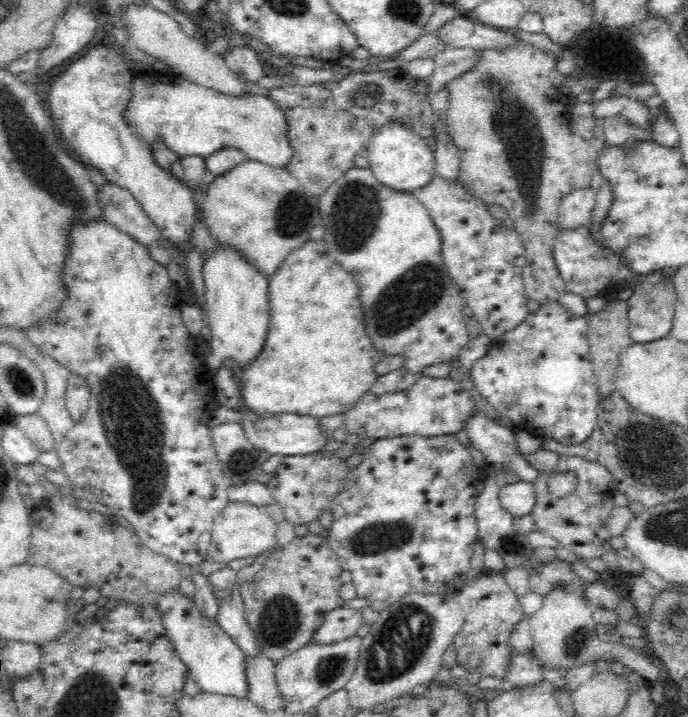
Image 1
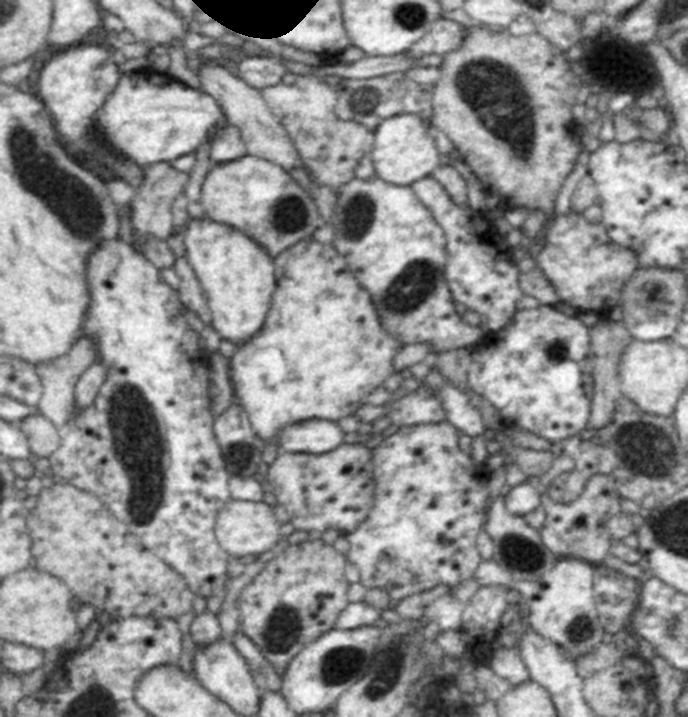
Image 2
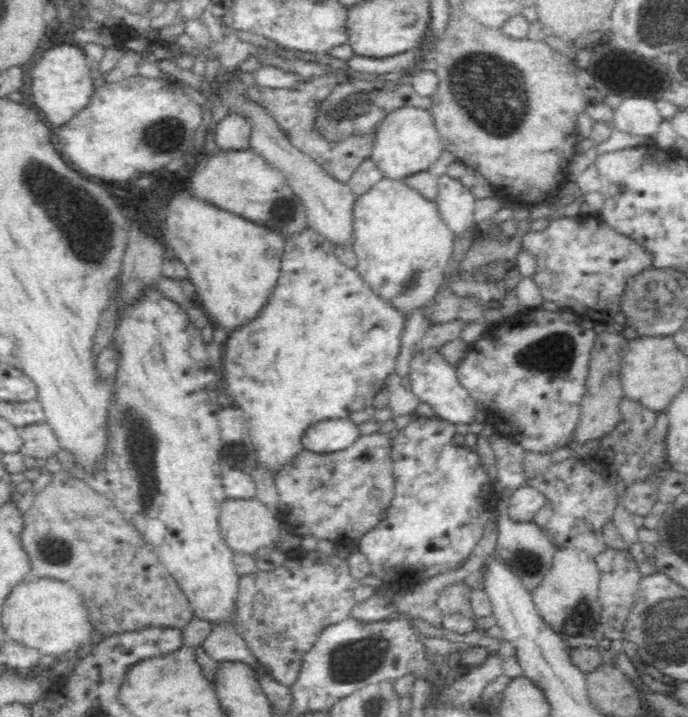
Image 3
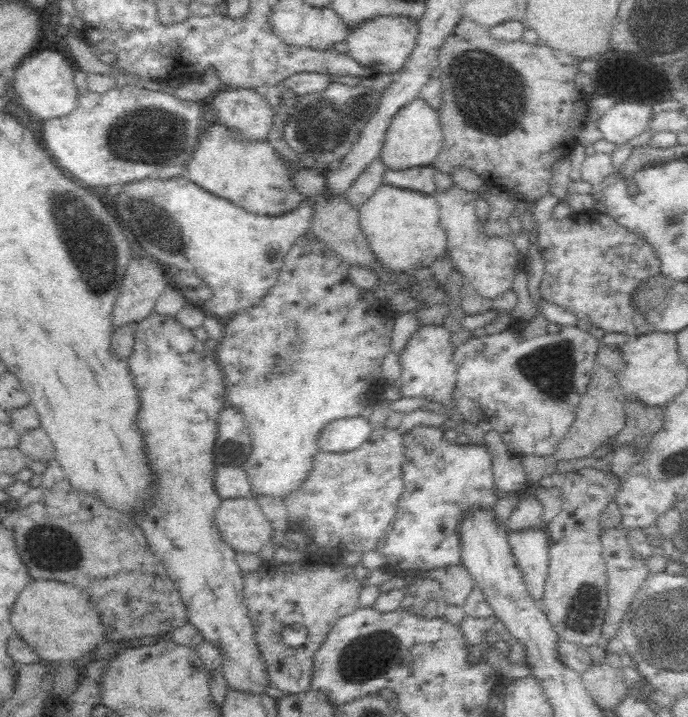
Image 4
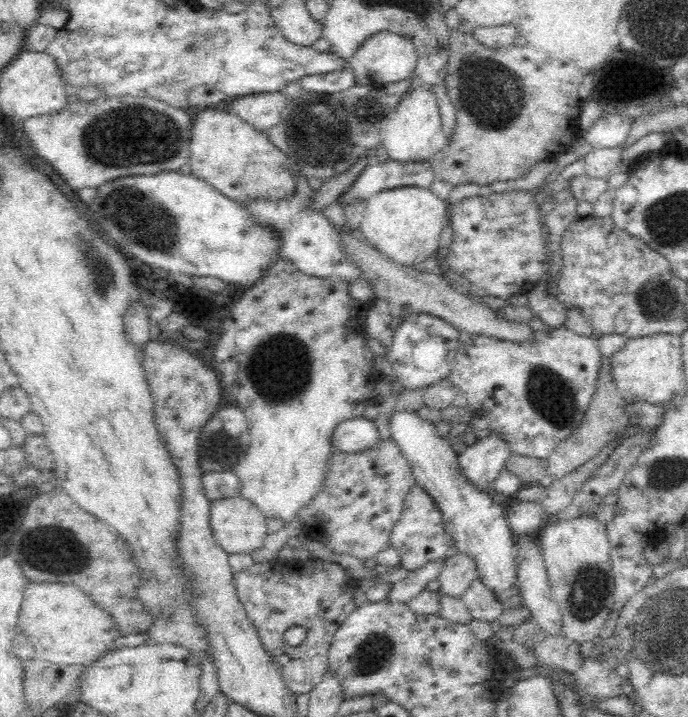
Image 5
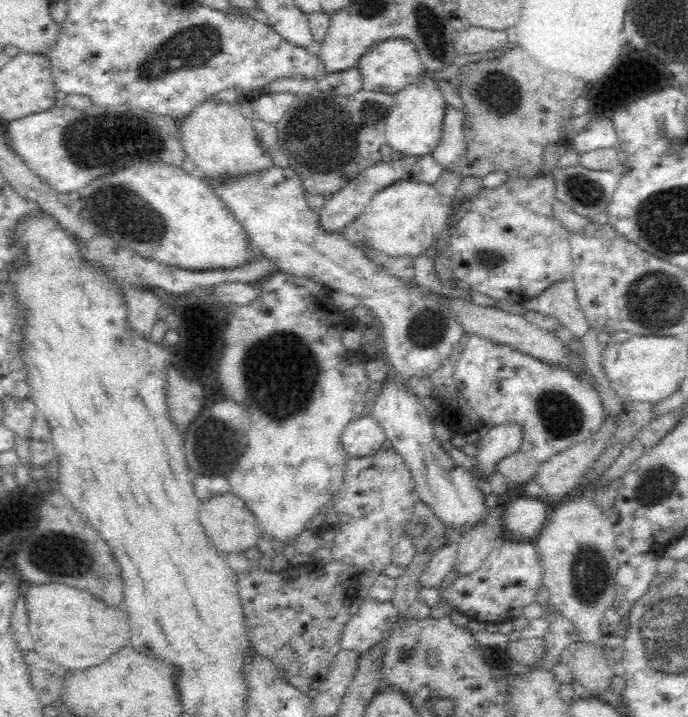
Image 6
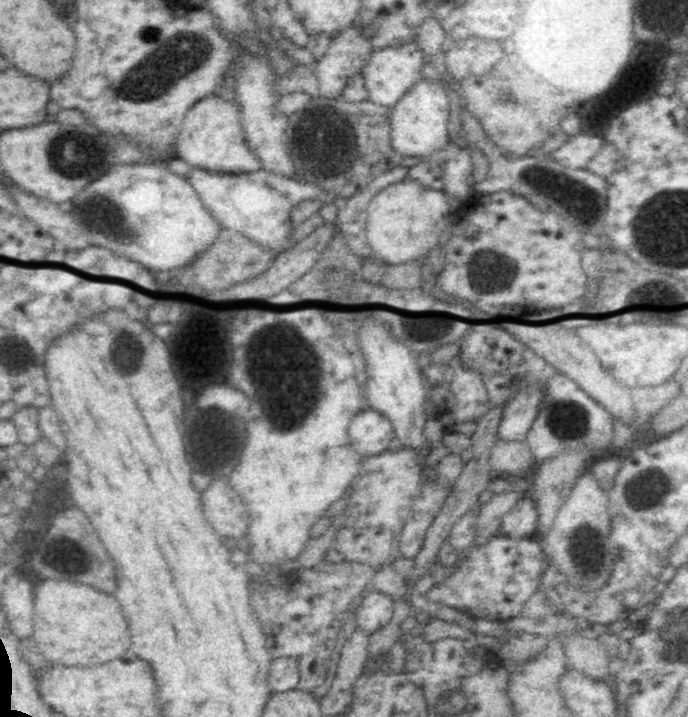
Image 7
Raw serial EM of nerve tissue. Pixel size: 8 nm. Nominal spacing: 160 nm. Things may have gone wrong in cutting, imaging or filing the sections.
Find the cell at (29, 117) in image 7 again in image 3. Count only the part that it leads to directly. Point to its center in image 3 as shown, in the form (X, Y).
(61, 86)

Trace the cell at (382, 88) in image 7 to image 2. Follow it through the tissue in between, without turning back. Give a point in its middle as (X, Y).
(385, 16)

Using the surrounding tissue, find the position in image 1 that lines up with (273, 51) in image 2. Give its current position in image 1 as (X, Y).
(273, 51)

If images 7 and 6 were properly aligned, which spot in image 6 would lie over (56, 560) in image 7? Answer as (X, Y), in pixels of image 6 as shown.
(56, 564)

